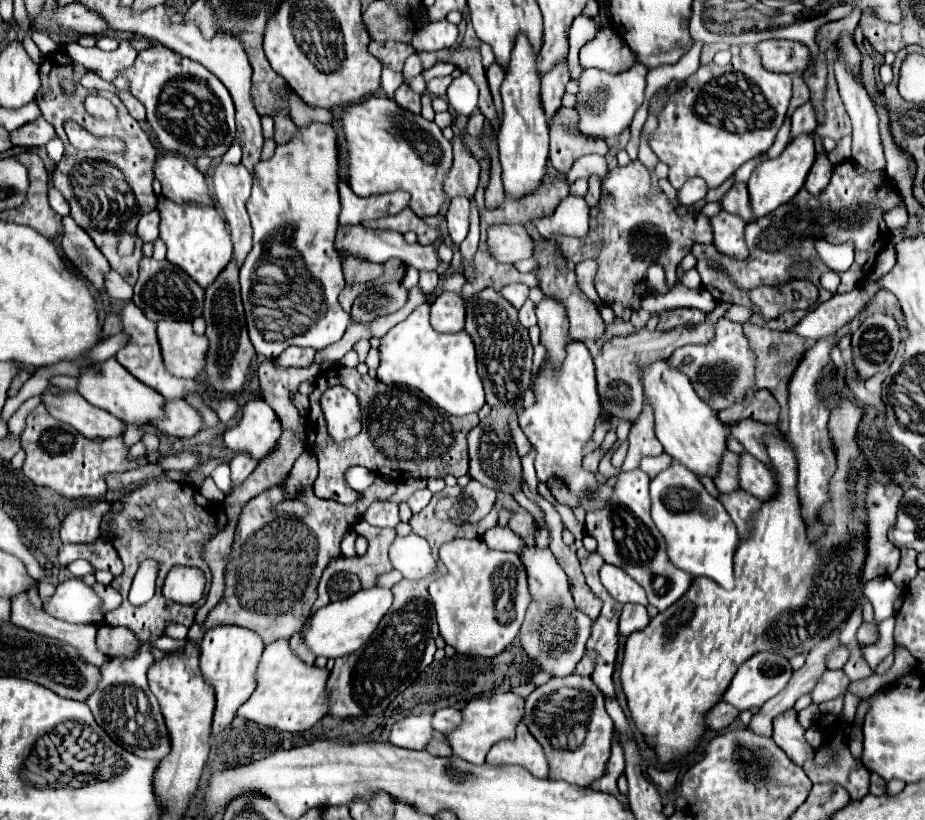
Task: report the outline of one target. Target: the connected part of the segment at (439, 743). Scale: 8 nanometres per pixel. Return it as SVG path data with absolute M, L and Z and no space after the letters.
M433 732L433 738L429 740L427 750L429 750L433 756L451 756L449 744L447 744L447 740L445 740L445 736L443 736L441 732Z

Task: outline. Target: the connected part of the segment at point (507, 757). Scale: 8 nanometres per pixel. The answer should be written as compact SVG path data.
M523 722L517 724L513 740L501 740L493 744L493 748L487 754L487 762L523 766L535 778L547 778L549 772L549 764L545 760L541 744L537 744L537 740L529 734Z

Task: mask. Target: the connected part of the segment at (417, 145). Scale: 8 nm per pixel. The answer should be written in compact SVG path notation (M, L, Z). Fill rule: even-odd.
M369 96L359 104L351 104L341 114L341 128L347 140L349 186L357 196L375 196L395 190L411 194L409 208L425 218L435 216L443 204L443 178L451 168L451 142L441 134L441 128L401 108L387 96Z

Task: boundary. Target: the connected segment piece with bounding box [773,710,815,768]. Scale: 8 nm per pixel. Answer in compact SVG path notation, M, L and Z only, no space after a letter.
M789 710L785 716L779 716L773 722L773 740L797 766L805 766L807 760L813 760L815 748L805 740L805 730L797 722L797 712Z

